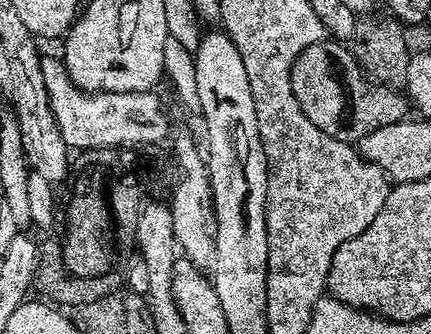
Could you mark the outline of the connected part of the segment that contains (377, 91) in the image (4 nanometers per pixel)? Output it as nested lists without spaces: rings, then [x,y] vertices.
[[[333,38],[319,40],[303,50],[295,62],[292,81],[303,112],[313,125],[337,140],[357,142],[372,134],[372,130],[407,119],[408,100],[401,91],[393,92],[395,89],[389,83],[367,78],[355,53],[353,56],[346,48],[349,47],[345,43]]]

